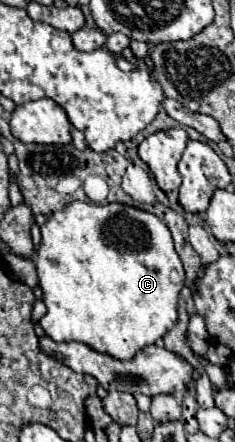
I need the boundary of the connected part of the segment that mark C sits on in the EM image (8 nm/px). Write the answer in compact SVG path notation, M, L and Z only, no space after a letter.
M70 201L68 207L54 211L42 225L42 243L36 251L36 273L48 309L40 325L54 341L78 341L116 359L132 359L138 349L164 337L178 317L178 293L184 285L182 261L174 251L164 221L138 207Z

